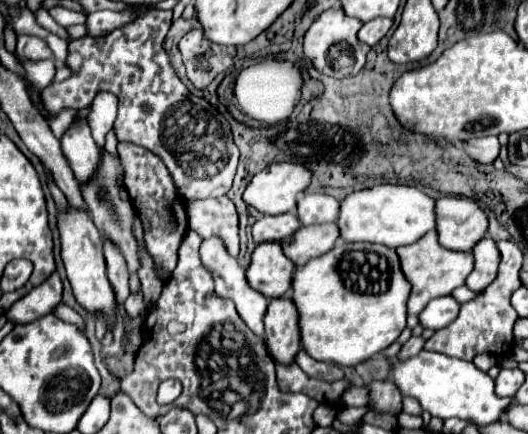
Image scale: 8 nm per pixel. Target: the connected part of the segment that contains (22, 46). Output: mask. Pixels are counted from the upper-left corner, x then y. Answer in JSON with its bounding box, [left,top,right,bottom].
[16,35,52,61]

